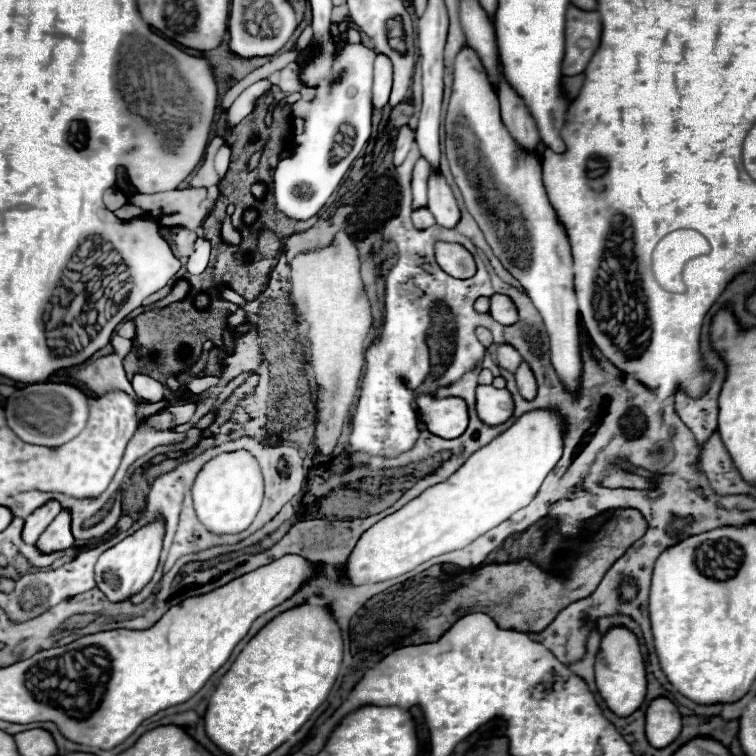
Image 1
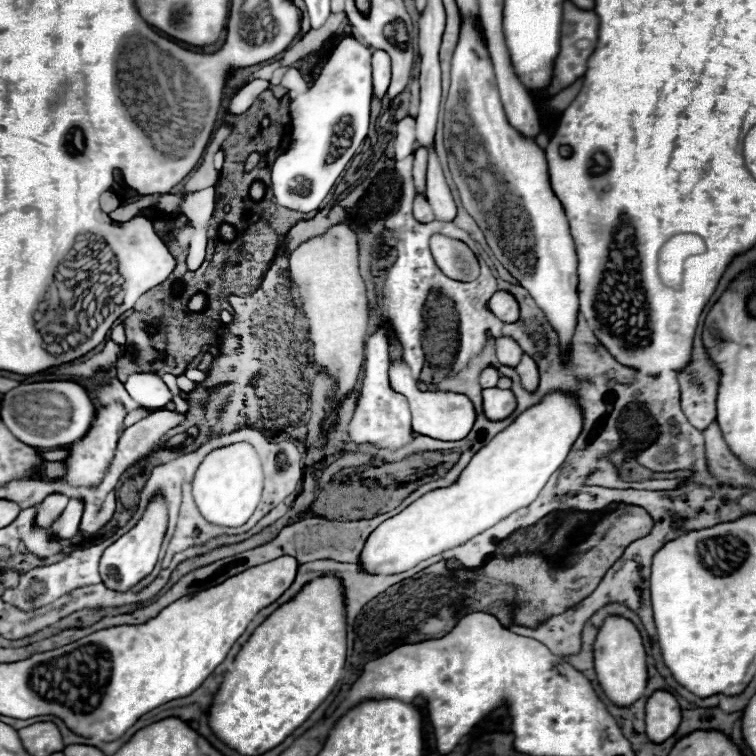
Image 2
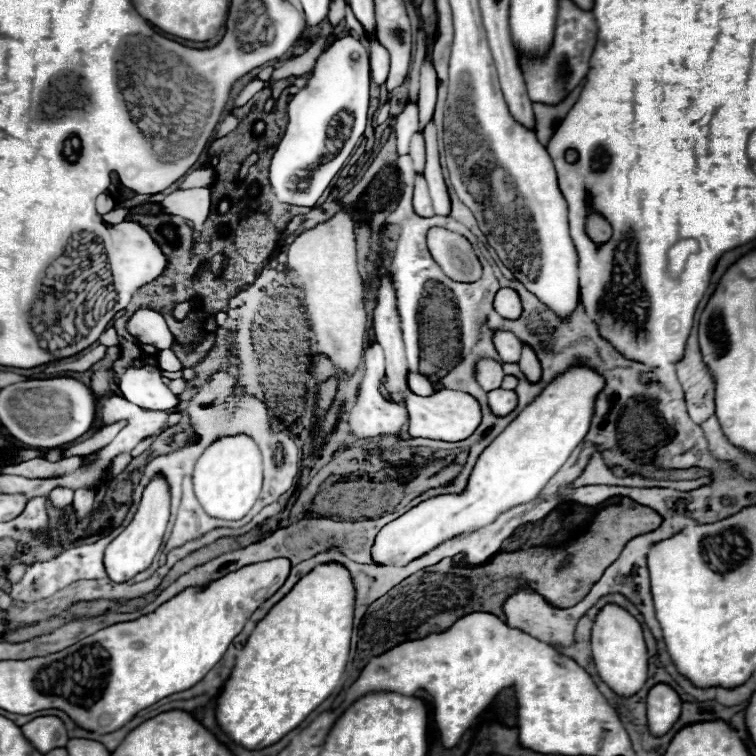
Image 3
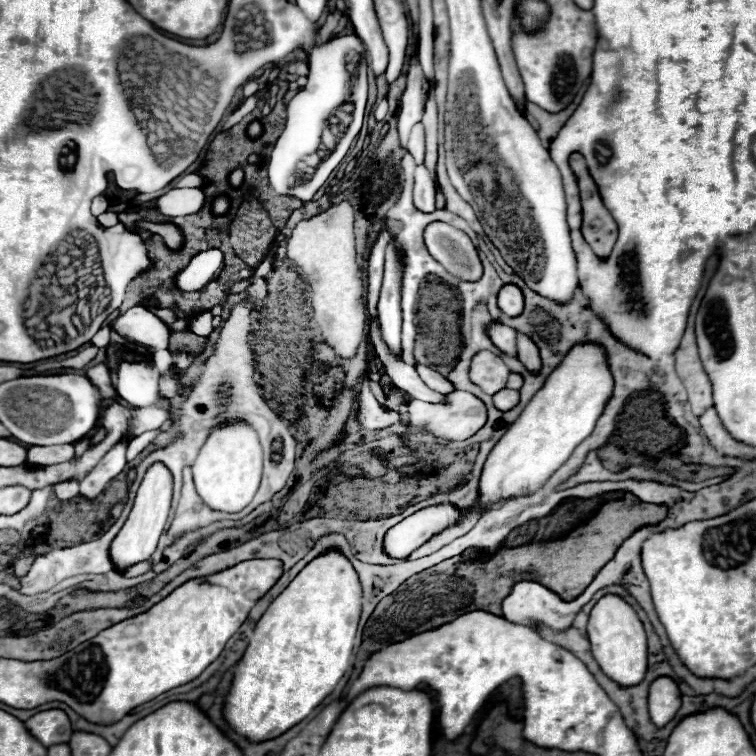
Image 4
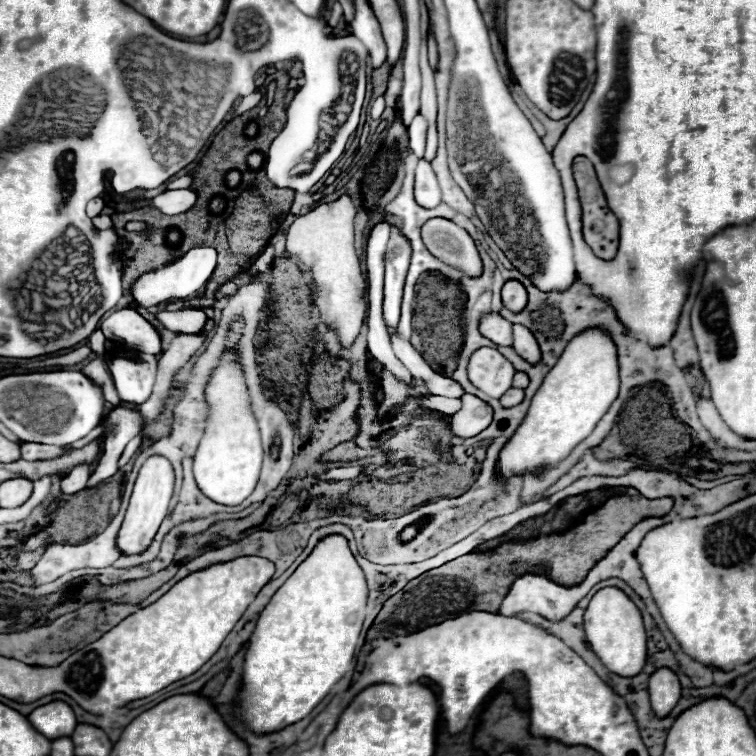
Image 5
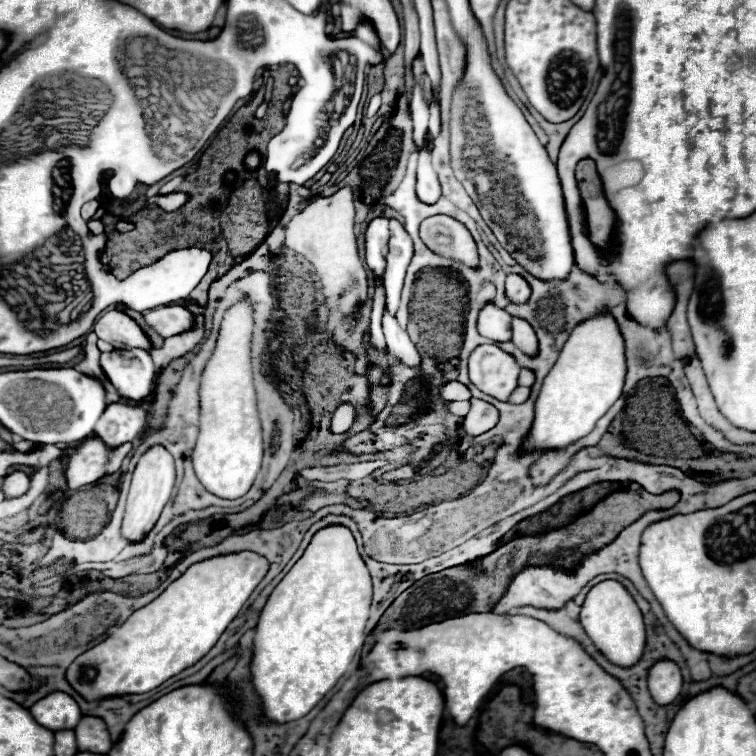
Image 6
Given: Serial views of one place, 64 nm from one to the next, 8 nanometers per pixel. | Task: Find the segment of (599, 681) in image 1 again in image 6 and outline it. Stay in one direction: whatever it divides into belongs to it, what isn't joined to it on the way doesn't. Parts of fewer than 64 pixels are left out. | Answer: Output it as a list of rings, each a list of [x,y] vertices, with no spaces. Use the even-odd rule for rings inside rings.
[[[602,580],[590,588],[590,592],[584,598],[584,604],[580,606],[580,624],[584,626],[590,640],[596,644],[596,648],[612,664],[632,666],[634,662],[640,660],[644,644],[646,644],[642,612],[636,606],[634,598],[628,594],[628,590],[620,582]]]

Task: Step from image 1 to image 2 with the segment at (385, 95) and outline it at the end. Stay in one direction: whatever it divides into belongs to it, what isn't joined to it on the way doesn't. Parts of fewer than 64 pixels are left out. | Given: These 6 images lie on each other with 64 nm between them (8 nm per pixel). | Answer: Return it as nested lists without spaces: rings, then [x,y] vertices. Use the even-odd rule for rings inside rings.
[[[372,50],[372,82],[374,94],[382,98],[390,84],[390,56],[384,50]]]

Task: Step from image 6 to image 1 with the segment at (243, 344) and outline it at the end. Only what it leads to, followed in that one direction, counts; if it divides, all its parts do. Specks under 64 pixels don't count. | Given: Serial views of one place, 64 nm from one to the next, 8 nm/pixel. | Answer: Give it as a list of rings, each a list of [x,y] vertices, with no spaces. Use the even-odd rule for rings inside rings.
[[[248,450],[218,454],[210,460],[210,464],[204,464],[204,468],[200,468],[192,486],[192,498],[198,520],[210,532],[234,534],[246,530],[258,514],[264,498],[264,480],[256,458]]]

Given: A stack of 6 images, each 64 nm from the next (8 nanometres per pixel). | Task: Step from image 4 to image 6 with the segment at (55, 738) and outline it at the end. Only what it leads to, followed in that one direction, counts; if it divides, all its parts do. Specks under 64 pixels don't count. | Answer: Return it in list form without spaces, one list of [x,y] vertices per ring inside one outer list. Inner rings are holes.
[[[50,692],[42,700],[38,700],[30,708],[32,716],[36,718],[38,724],[50,728],[50,730],[62,730],[62,728],[76,728],[80,720],[80,706],[78,702],[66,694],[66,692]]]

